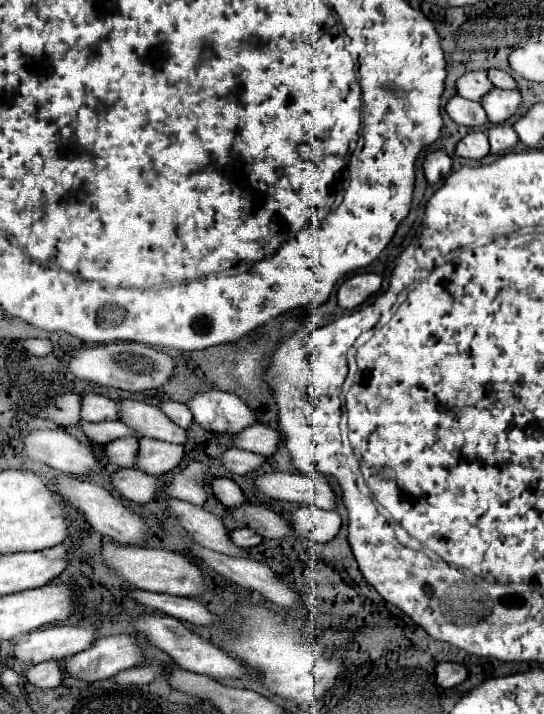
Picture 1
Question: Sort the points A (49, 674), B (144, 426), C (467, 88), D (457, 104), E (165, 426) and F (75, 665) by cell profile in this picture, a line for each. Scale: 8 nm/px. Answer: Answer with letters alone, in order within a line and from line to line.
A
B E
C
D
F

